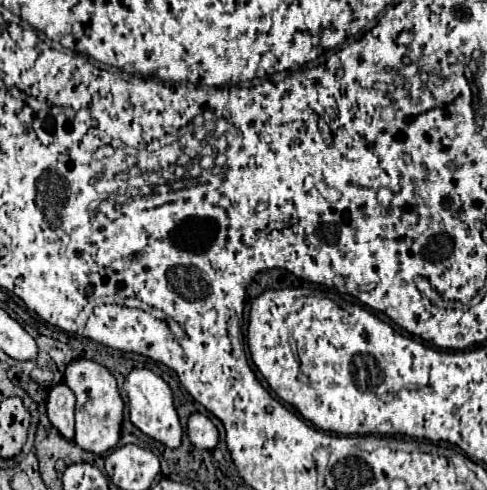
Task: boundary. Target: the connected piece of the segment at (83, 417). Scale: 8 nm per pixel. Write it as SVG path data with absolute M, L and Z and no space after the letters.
M79 359L79 361L73 361L67 367L67 385L75 393L76 398L75 443L81 449L91 451L91 453L105 453L105 451L113 449L119 443L119 437L121 437L121 421L123 421L123 399L121 399L121 395L117 391L115 377L105 367L101 367L99 363L89 361L89 359Z

